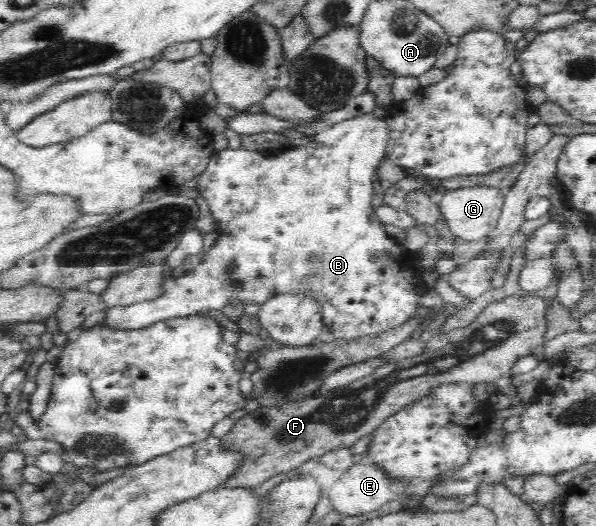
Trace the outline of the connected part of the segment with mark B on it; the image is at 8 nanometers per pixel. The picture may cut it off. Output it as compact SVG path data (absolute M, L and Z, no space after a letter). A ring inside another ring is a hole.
M373 113L363 114L362 116L355 116L350 120L335 124L331 127L324 127L318 129L318 133L314 136L315 139L310 141L306 146L292 148L288 152L283 152L282 155L273 156L271 158L265 157L259 150L246 150L243 146L238 149L225 148L217 152L212 159L208 161L204 172L197 180L196 189L200 196L206 201L210 215L217 220L216 232L218 234L215 245L200 258L198 264L185 275L176 278L167 277L165 280L166 292L160 298L142 301L132 304L112 304L107 306L106 317L100 326L108 327L114 330L130 330L136 328L144 328L149 324L154 324L158 320L172 318L172 316L192 316L202 314L203 311L209 309L221 309L228 300L237 298L241 303L248 304L256 302L262 304L268 296L272 296L276 292L284 292L285 289L300 289L300 291L307 291L315 293L318 296L319 303L323 305L323 324L324 329L331 330L336 339L353 340L358 336L366 334L376 334L382 332L386 328L392 328L396 324L402 324L412 312L418 308L416 303L418 298L426 292L426 283L422 280L414 280L409 278L407 272L402 269L402 260L413 256L402 244L397 240L388 236L382 226L382 222L376 218L376 213L372 208L372 174L376 171L376 164L385 159L386 146L388 146L388 123L384 116L375 116ZM230 280L235 280L240 286L237 289L232 289Z

